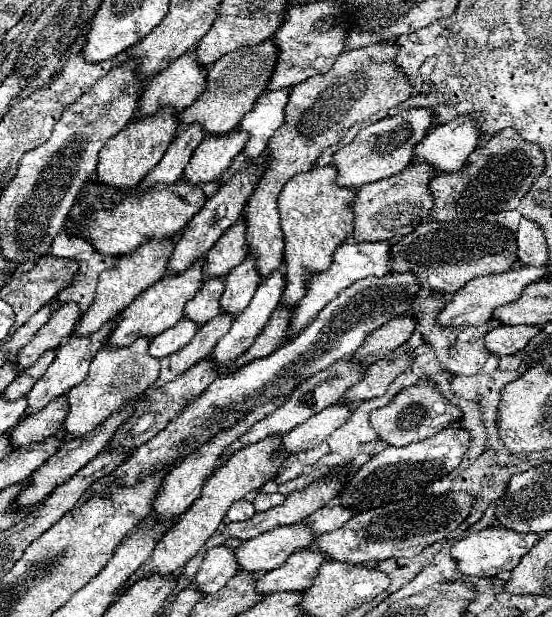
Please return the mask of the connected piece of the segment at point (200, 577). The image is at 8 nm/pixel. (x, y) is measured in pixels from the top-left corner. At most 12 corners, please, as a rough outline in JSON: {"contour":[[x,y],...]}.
{"contour":[[207,549],[191,585],[217,593],[235,573],[233,551]]}

